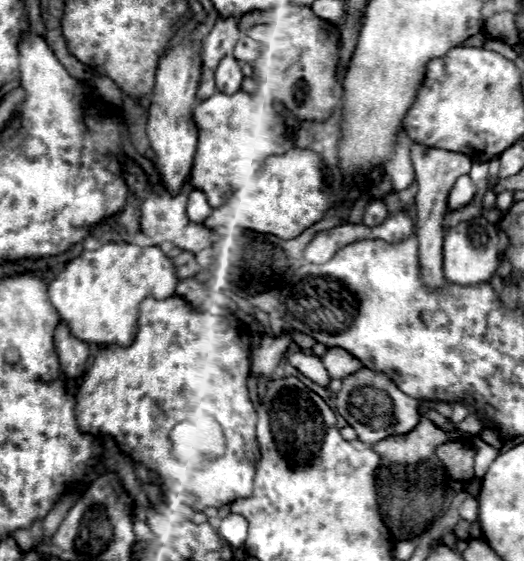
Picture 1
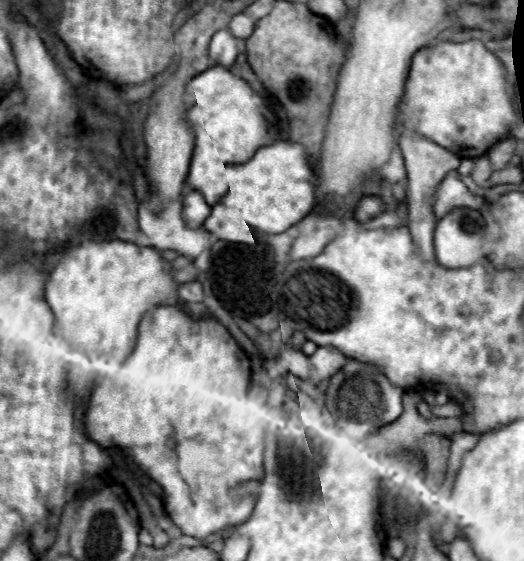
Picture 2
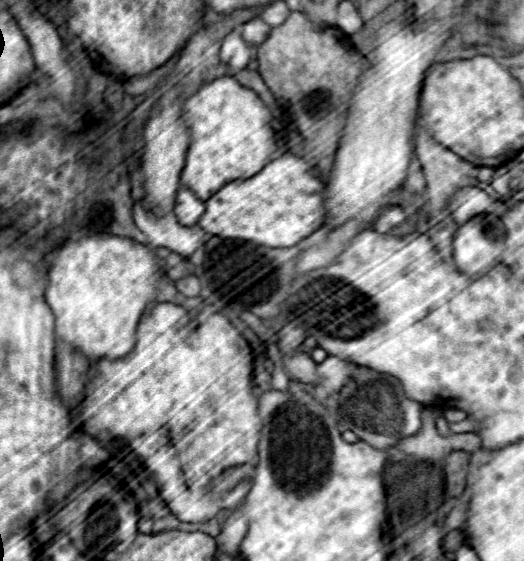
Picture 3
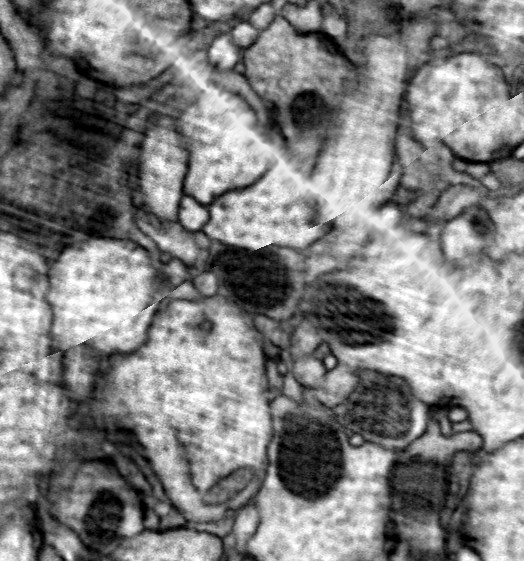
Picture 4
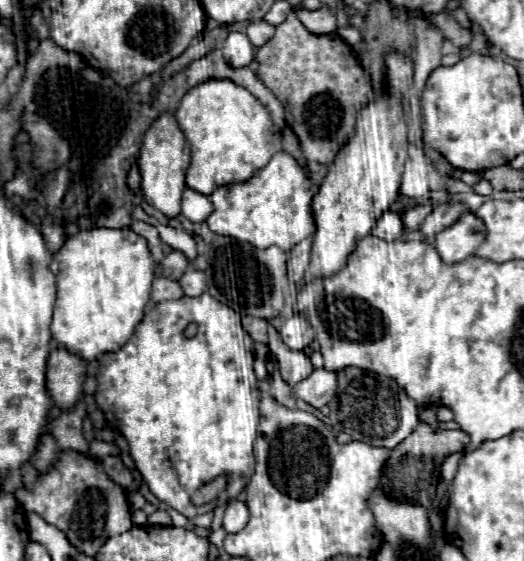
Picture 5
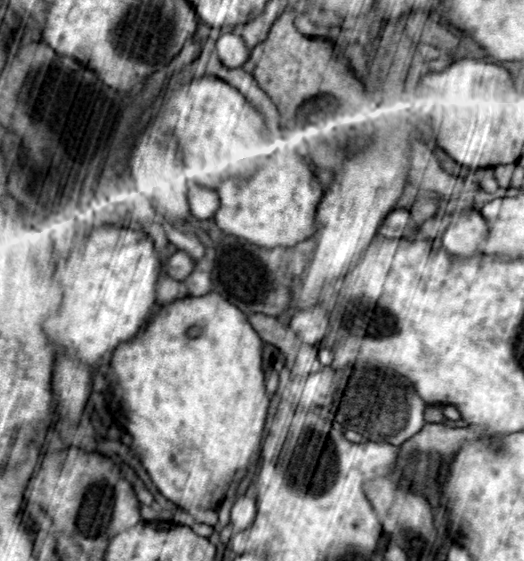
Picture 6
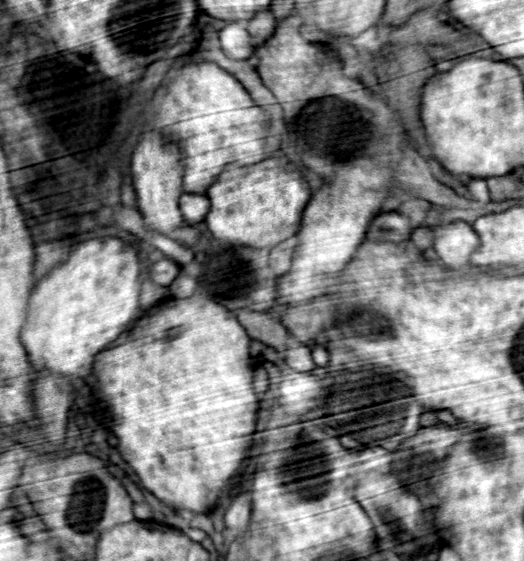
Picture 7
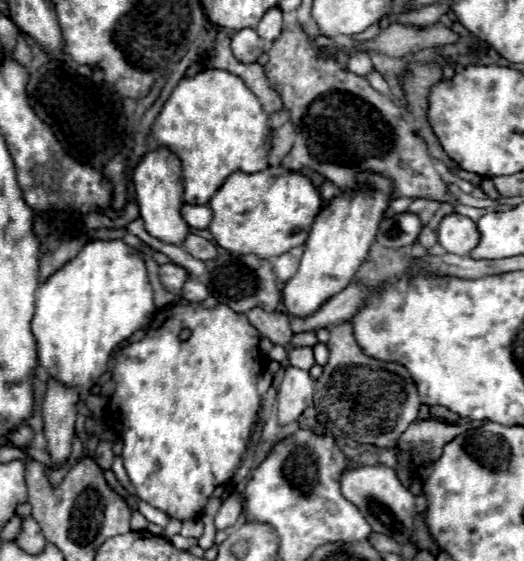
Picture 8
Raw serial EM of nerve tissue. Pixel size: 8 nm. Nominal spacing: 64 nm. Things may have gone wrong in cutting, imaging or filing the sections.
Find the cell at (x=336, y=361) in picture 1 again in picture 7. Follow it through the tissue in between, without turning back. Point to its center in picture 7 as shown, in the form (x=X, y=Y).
(x=301, y=392)

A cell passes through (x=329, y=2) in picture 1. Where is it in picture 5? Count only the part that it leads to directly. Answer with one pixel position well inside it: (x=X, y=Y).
(x=351, y=34)

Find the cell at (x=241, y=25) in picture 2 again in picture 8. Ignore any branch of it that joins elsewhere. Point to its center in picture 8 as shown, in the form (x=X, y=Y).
(x=271, y=29)

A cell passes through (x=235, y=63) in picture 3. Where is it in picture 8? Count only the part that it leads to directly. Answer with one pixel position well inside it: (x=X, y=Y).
(x=247, y=45)

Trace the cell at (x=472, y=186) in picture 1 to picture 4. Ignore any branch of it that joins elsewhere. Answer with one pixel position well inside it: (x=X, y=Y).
(x=454, y=200)

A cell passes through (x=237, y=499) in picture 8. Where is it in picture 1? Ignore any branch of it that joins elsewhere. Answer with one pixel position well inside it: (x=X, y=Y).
(x=234, y=529)

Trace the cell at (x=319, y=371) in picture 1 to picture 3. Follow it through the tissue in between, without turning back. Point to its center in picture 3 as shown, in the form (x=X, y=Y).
(x=302, y=368)

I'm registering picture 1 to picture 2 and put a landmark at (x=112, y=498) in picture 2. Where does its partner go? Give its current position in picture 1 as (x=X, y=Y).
(x=103, y=488)

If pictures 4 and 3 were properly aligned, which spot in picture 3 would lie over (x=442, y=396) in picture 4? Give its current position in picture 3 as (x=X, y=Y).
(x=438, y=397)

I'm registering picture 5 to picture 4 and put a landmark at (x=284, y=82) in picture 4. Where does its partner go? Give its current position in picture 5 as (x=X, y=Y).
(x=297, y=82)

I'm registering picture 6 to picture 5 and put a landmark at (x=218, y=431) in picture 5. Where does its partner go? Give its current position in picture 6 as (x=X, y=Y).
(x=225, y=429)

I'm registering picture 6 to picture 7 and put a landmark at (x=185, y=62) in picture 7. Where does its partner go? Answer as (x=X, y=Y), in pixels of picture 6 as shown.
(x=184, y=75)

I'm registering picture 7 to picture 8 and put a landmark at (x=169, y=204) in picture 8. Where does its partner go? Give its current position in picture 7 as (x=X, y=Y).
(x=167, y=194)

